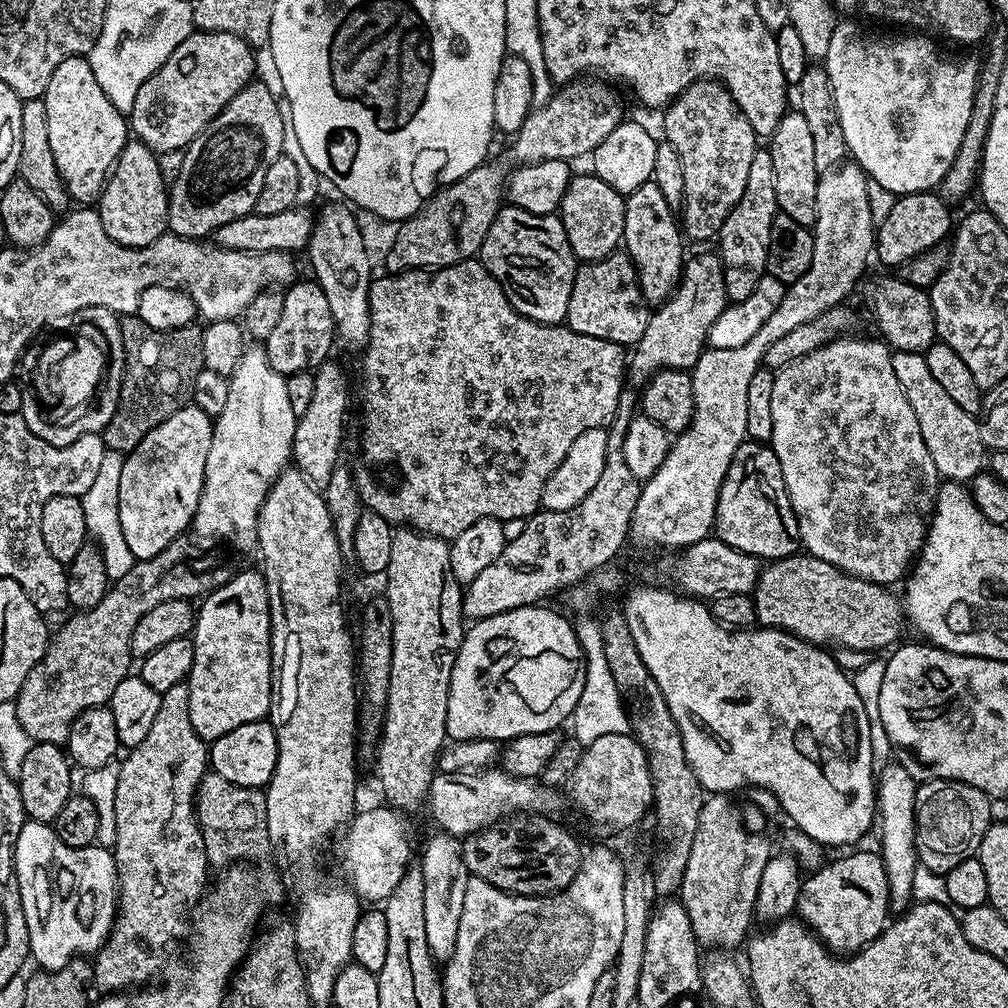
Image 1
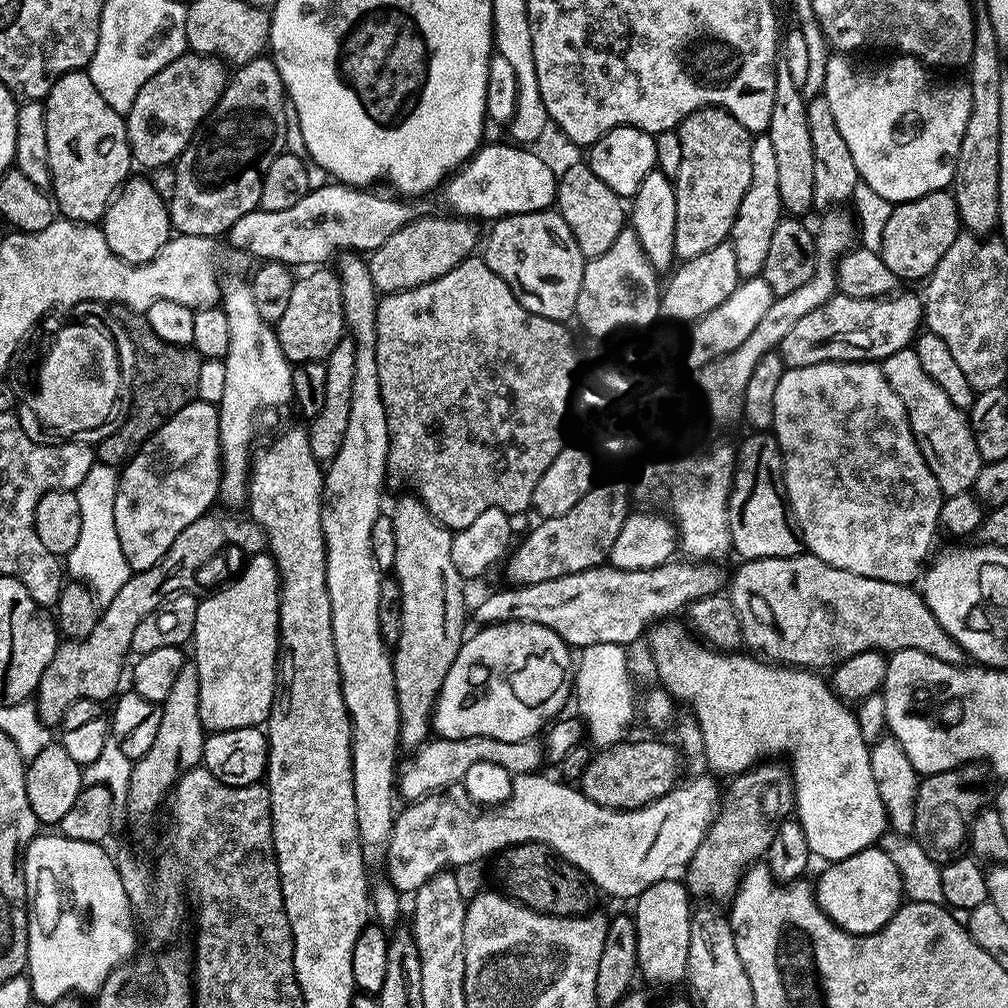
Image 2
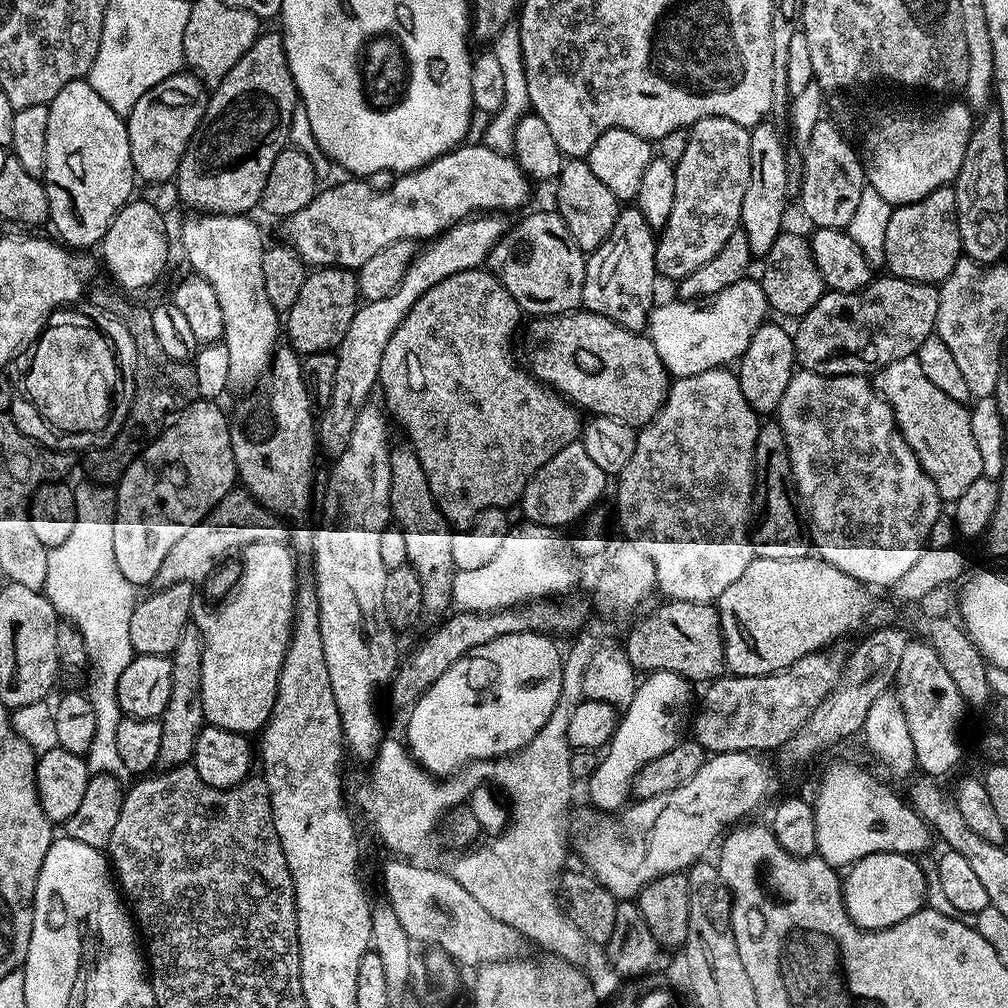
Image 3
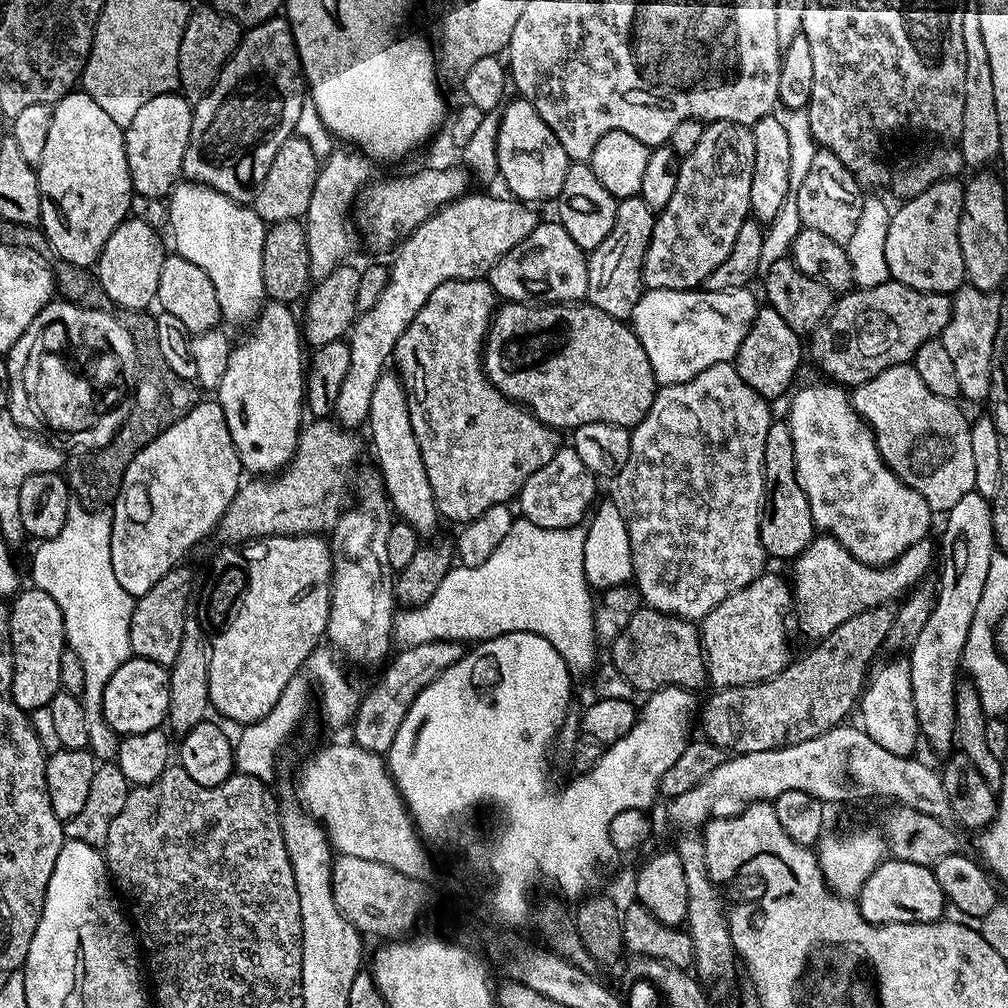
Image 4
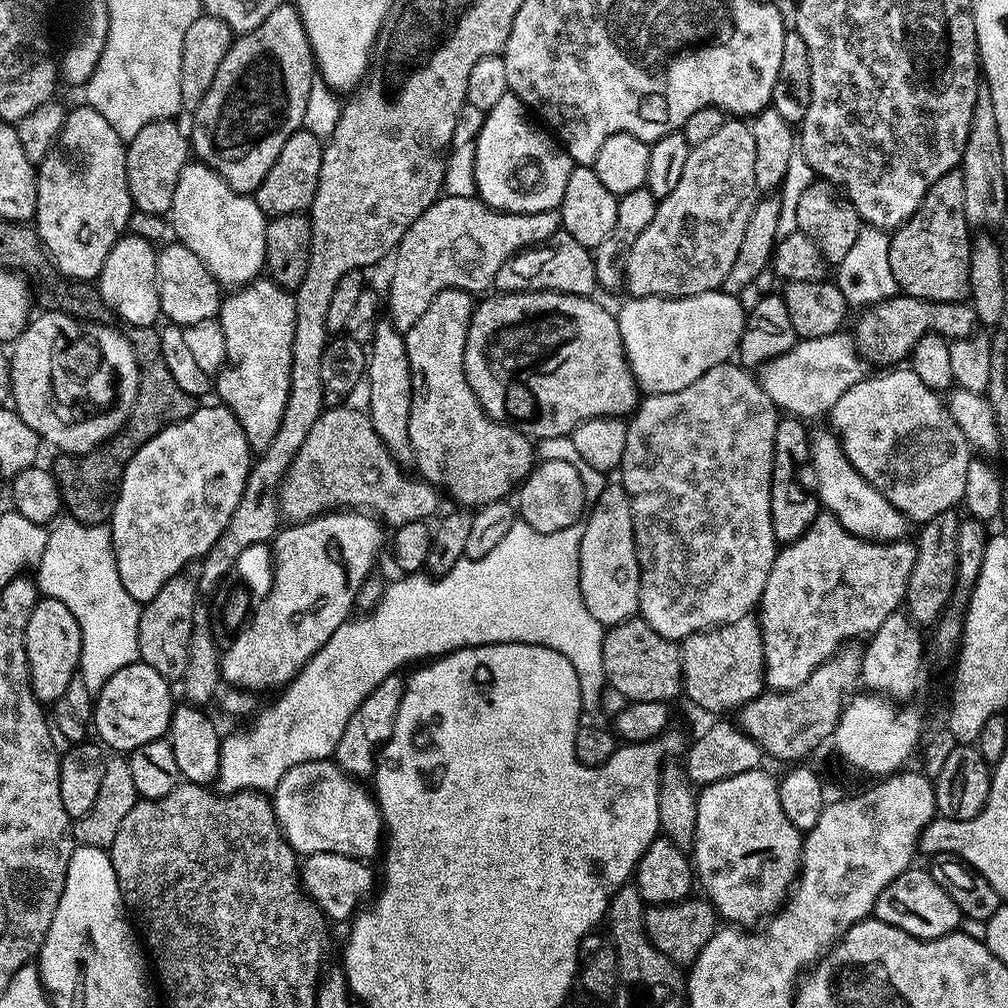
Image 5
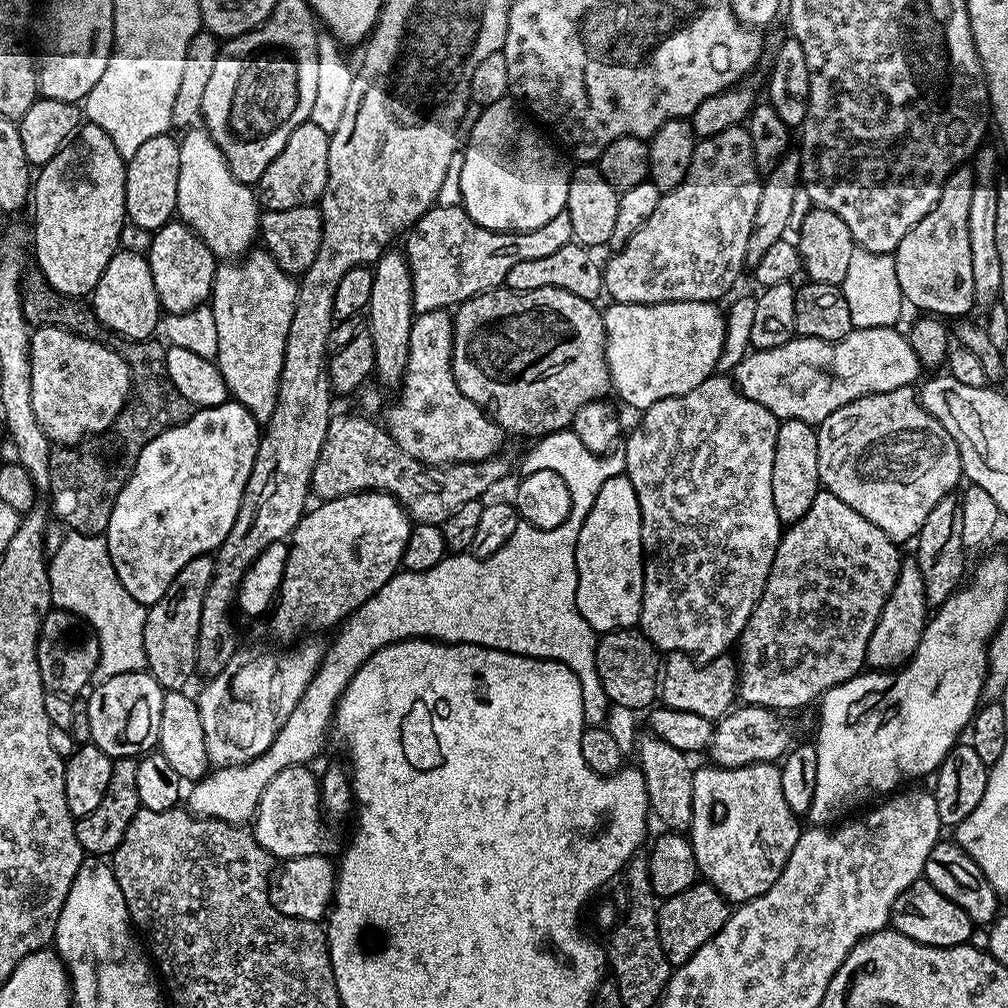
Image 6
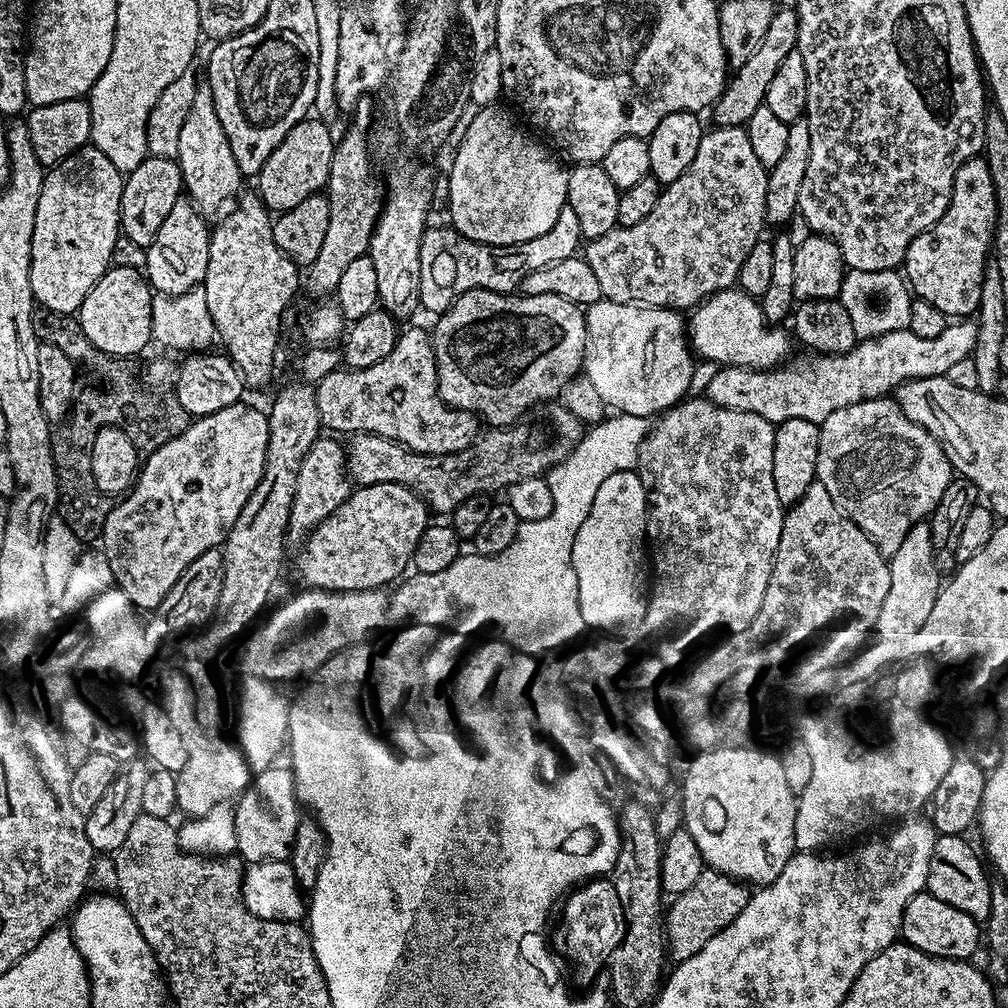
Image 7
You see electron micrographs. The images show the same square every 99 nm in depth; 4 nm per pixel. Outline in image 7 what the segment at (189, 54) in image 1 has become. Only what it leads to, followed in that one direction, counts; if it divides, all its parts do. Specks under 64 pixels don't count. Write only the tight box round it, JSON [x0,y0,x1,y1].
[120,156,184,248]

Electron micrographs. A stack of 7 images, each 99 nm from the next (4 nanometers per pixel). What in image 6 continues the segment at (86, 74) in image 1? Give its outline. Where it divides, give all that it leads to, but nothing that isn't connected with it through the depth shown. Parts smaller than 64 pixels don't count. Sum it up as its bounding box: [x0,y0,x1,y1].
[30,122,126,298]

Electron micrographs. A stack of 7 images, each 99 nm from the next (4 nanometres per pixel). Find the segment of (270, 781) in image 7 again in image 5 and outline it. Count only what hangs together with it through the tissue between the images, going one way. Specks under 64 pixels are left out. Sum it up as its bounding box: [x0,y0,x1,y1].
[271,759,386,861]

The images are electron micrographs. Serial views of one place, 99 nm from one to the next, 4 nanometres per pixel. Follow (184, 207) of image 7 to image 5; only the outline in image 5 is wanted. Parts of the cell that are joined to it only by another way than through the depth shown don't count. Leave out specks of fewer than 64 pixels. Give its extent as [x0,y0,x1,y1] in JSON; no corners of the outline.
[156,242,221,326]

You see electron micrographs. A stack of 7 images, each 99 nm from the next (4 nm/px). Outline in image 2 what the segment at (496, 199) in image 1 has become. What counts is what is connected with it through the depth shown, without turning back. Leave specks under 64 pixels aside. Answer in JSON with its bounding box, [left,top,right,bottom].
[367,214,478,293]

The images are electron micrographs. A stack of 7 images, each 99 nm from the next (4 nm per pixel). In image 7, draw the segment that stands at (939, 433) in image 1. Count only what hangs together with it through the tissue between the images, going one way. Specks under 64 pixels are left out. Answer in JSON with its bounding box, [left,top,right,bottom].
[816,399,954,558]

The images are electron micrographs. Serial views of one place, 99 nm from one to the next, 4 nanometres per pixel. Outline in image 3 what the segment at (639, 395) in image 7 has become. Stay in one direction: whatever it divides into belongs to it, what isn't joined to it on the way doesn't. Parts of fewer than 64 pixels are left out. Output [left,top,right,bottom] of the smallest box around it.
[646,278,770,378]

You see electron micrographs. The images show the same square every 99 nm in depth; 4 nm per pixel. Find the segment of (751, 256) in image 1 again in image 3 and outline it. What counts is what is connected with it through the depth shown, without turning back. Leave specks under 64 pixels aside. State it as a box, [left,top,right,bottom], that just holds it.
[740,122,788,258]

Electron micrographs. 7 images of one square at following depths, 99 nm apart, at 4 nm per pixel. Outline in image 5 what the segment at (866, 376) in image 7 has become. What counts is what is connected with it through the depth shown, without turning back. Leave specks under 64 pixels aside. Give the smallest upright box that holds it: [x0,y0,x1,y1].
[758,330,865,418]

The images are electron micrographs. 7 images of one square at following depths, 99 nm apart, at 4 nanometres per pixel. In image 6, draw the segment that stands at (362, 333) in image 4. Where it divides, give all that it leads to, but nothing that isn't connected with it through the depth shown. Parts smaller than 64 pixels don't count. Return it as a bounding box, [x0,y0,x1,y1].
[402,206,573,313]

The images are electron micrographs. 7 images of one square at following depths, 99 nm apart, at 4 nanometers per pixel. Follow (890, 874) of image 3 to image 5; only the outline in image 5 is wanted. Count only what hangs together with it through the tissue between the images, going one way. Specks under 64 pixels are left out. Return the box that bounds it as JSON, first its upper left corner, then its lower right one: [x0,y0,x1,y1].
[875,866,962,940]

